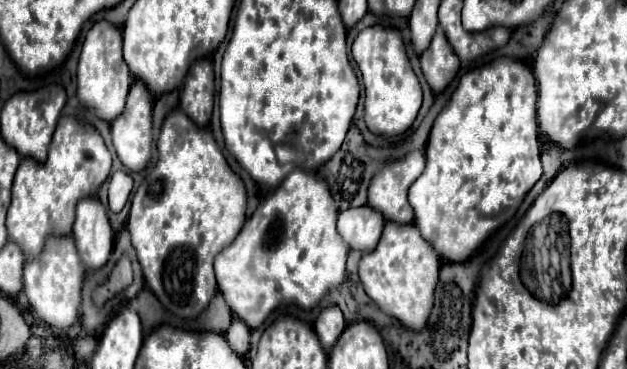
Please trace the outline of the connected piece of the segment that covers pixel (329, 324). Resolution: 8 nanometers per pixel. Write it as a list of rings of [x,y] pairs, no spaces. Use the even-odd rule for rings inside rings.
[[[335,304],[323,308],[315,320],[315,332],[321,338],[325,350],[331,350],[333,342],[337,342],[343,328],[345,328],[345,318],[341,314],[341,308]]]

